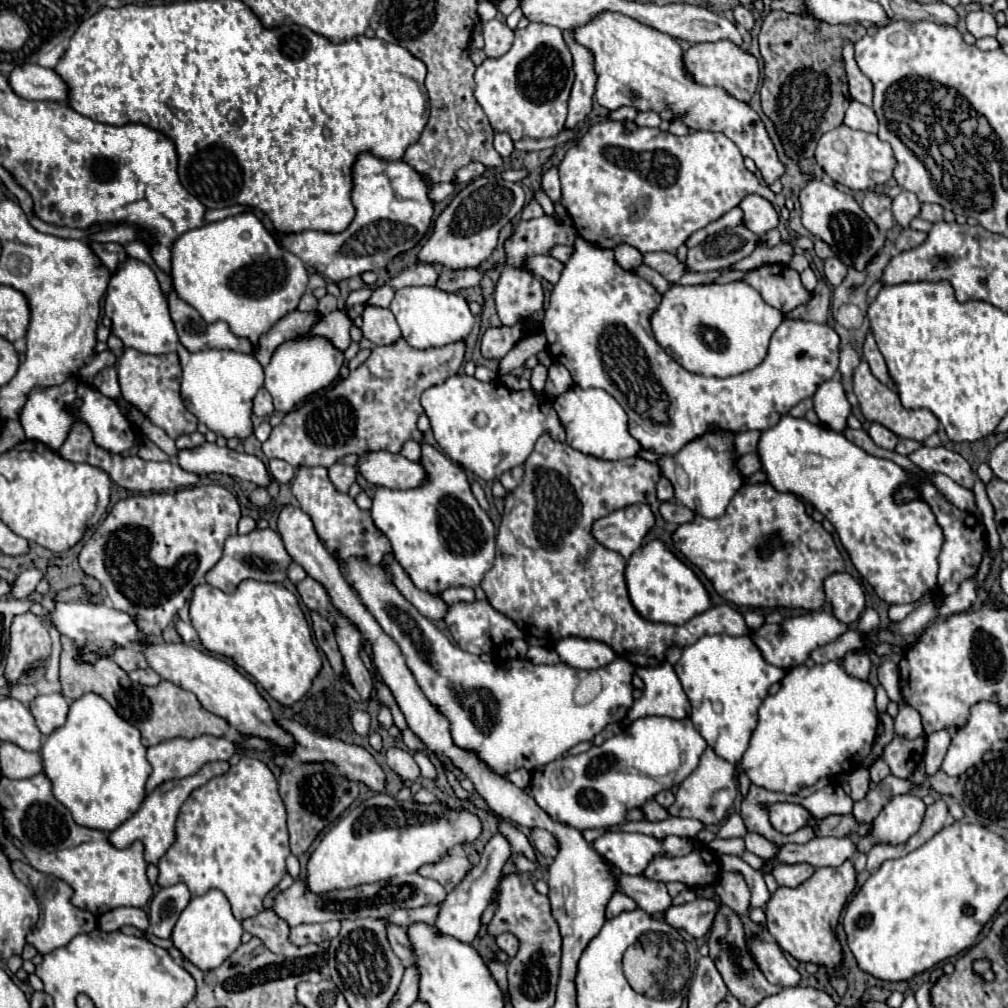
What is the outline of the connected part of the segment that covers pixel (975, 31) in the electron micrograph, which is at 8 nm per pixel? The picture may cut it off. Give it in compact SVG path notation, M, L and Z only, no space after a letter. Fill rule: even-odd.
M978 9L978 11L968 13L968 17L966 17L966 29L976 39L982 39L982 37L988 37L988 35L996 35L998 25L994 21L994 15L988 9Z

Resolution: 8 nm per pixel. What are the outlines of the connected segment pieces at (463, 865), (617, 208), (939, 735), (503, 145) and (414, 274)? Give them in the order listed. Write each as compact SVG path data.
M456 845L448 857L444 857L442 861L436 861L434 865L422 865L422 869L418 869L418 873L422 877L430 877L430 879L438 881L440 885L452 889L458 885L458 881L464 877L464 873L468 869L470 869L470 863L466 859L464 849L460 845Z
M600 121L590 125L590 129L576 141L576 145L572 145L566 155L562 157L560 165L560 187L562 187L562 205L566 207L568 215L572 217L572 223L578 231L578 235L586 241L590 241L592 245L598 245L602 249L614 249L620 243L628 243L632 247L636 247L640 253L648 253L648 251L666 251L666 253L676 253L676 249L698 229L704 229L708 223L720 219L724 213L728 213L732 207L740 205L740 201L746 195L760 195L768 201L774 201L774 193L770 191L768 185L760 183L758 177L754 173L750 173L744 167L744 157L740 153L740 149L724 135L724 133L714 133L714 131L690 131L684 137L676 137L668 131L660 131L660 129L650 129L650 127L638 127L634 123L620 123L620 121Z
M936 731L928 737L928 745L926 745L926 753L924 753L924 769L926 769L928 777L932 777L940 769L942 759L948 751L950 739L952 737L948 731Z
M496 133L494 135L494 149L502 155L502 157L508 157L512 151L514 151L514 143L510 139L508 133Z
M412 265L410 269L404 269L398 277L394 277L386 285L393 287L395 290L406 285L436 285L438 279L438 269L434 265Z

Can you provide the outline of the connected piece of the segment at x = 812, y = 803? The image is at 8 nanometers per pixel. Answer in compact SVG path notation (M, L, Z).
M838 783L826 785L824 789L818 789L808 797L802 797L802 799L798 797L796 803L806 807L816 819L828 817L832 813L846 815L852 811L852 805L854 805L854 801L844 793L844 789Z

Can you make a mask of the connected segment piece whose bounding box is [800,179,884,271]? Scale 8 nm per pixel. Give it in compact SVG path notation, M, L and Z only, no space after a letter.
M822 179L808 181L808 185L800 191L800 205L802 205L802 225L812 235L828 243L834 249L836 257L848 267L856 267L860 271L866 269L868 261L884 245L884 237L880 235L878 227L862 211L862 207L854 201L854 197L836 189L836 185L832 183L826 183Z

